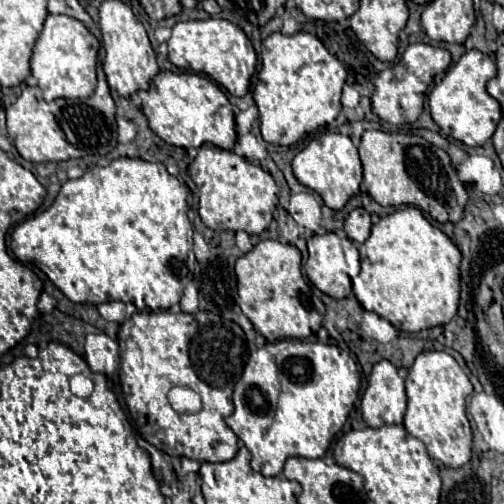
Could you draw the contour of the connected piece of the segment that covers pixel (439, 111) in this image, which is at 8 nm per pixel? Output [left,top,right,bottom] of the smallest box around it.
[428,50,502,146]

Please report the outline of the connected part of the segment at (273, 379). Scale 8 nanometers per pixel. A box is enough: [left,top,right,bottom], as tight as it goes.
[226,340,360,476]

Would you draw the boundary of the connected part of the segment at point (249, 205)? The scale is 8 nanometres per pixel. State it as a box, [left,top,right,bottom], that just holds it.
[188,144,278,234]

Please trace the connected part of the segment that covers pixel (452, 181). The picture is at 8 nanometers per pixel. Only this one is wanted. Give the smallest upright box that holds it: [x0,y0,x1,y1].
[358,130,468,222]

